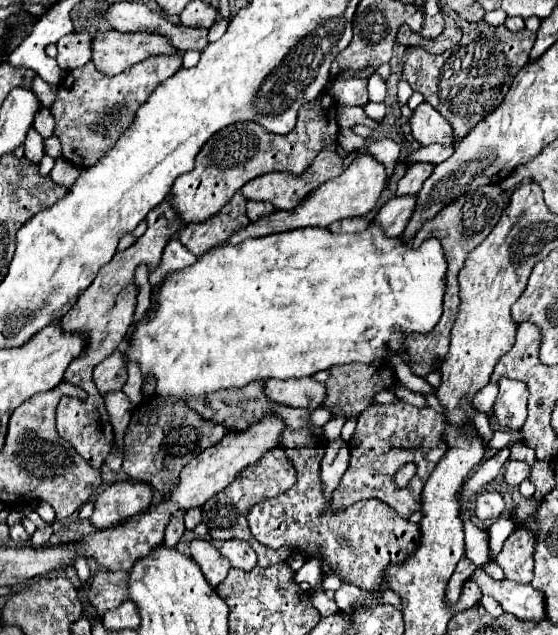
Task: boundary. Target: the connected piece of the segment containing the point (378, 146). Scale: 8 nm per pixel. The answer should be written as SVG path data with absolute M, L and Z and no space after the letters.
M387 138L375 140L369 144L369 154L387 168L387 186L389 186L389 180L393 176L393 170L395 170L397 158L399 158L399 146Z

